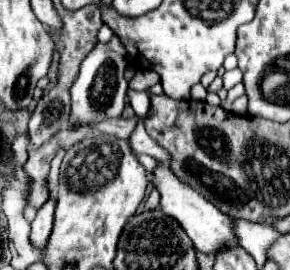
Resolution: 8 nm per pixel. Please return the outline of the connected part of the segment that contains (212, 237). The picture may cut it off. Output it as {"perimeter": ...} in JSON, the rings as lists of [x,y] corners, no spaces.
{"perimeter":[[[164,164],[156,166],[154,176],[152,176],[152,186],[160,194],[158,208],[182,226],[182,230],[190,236],[190,240],[194,242],[194,246],[200,252],[214,254],[222,246],[236,242],[230,218],[226,214],[222,214],[216,206],[212,206],[212,202],[208,202],[202,194],[196,194],[196,190],[192,190],[192,186],[188,186],[186,182],[180,182],[180,178],[176,178],[176,174],[172,174],[172,170],[168,166],[164,166]]]}

